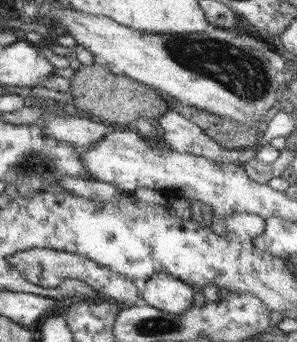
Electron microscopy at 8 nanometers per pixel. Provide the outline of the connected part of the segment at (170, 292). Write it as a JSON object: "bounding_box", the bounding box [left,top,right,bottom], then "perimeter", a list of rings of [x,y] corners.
{"bounding_box":[142,272,196,315],"perimeter":[[[157,272],[142,287],[144,301],[173,315],[181,315],[194,306],[196,288],[173,274]]]}

